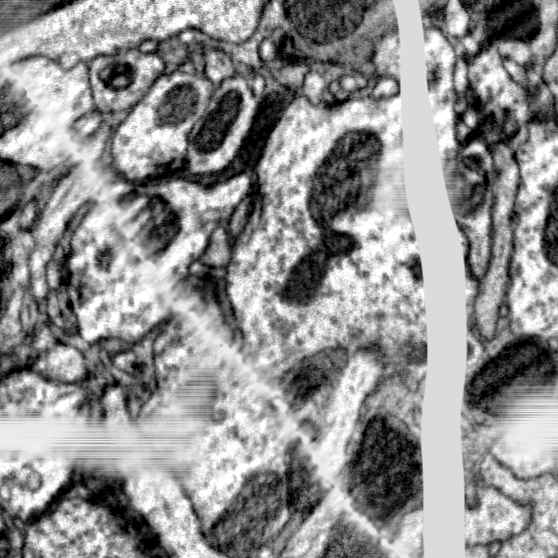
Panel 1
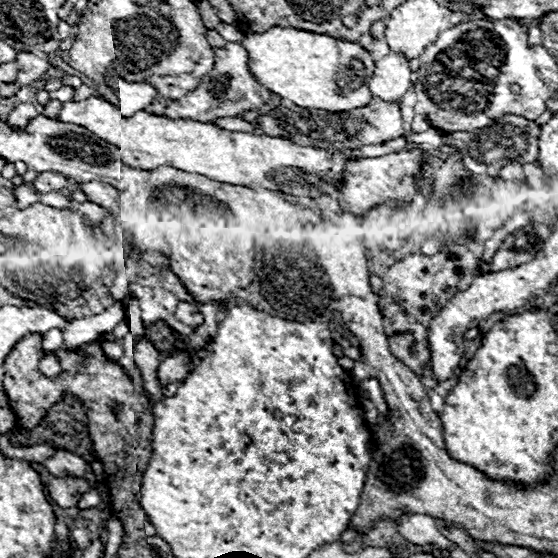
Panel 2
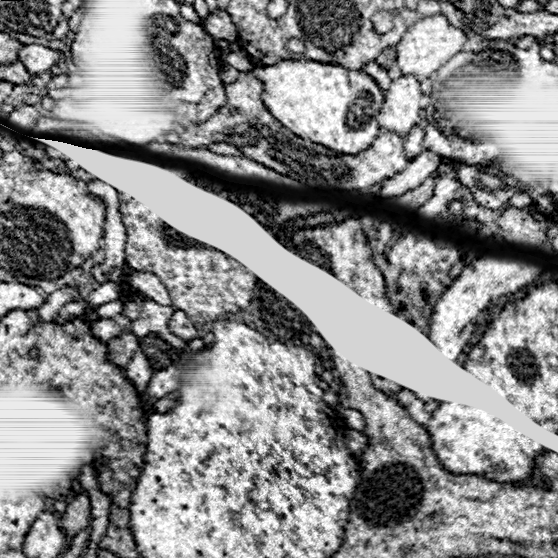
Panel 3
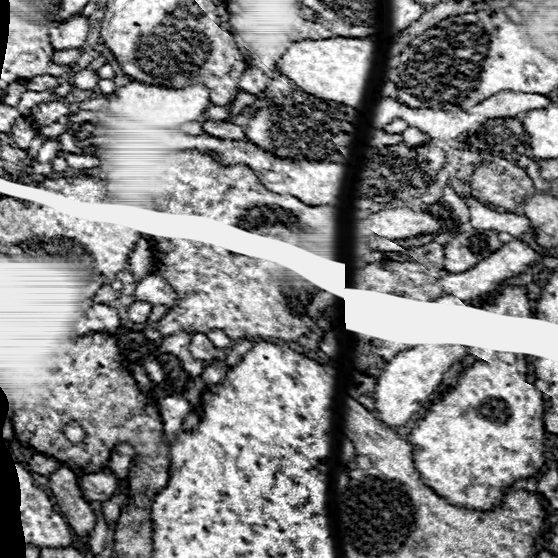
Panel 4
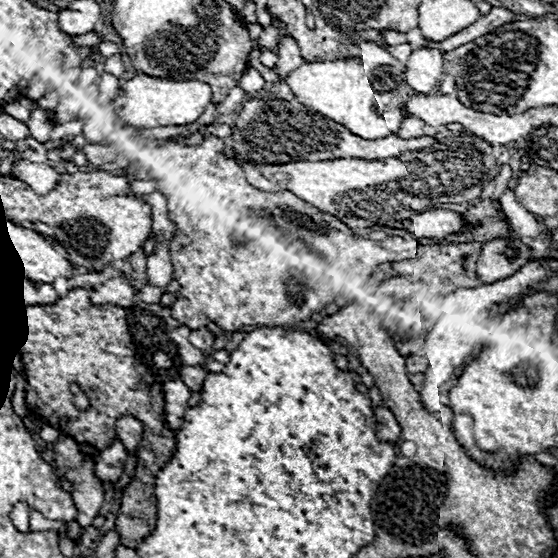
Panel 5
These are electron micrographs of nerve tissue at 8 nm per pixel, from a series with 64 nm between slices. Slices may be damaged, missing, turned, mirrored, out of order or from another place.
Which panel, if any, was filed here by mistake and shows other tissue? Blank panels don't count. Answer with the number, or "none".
1

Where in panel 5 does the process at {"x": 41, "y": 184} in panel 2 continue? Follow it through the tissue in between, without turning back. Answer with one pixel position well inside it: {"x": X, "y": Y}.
{"x": 97, "y": 156}

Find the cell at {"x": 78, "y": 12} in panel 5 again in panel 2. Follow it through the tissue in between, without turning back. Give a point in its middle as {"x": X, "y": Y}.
{"x": 30, "y": 67}

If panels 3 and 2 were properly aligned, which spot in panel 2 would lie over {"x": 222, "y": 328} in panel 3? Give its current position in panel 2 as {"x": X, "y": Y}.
{"x": 228, "y": 314}

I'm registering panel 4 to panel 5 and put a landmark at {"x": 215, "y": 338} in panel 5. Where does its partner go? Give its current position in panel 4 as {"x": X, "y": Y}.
{"x": 214, "y": 347}

